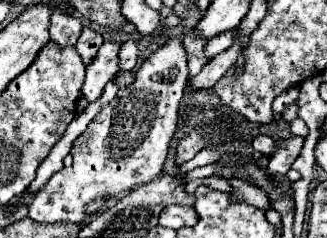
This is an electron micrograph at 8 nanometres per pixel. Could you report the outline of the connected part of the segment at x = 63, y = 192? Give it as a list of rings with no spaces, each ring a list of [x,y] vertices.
[[[170,36],[160,48],[156,48],[136,70],[136,82],[128,88],[120,88],[118,94],[94,116],[94,120],[88,124],[82,136],[74,140],[72,146],[72,156],[74,164],[70,168],[62,168],[56,172],[44,188],[28,202],[28,216],[38,222],[58,222],[58,220],[68,220],[68,222],[82,222],[86,212],[86,204],[104,198],[104,196],[118,196],[124,192],[134,190],[136,186],[148,184],[150,180],[158,178],[162,172],[164,160],[168,156],[170,140],[176,132],[178,124],[178,108],[182,102],[184,88],[188,84],[188,54],[182,46],[180,36]]]

